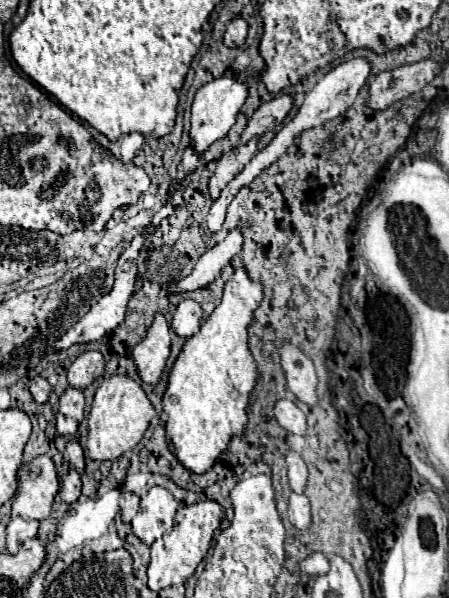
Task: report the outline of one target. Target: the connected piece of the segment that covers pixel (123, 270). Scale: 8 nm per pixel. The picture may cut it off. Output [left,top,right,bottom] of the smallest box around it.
[52,201,174,351]

